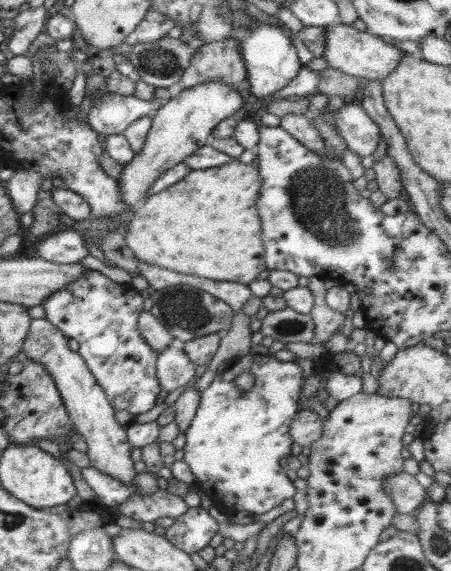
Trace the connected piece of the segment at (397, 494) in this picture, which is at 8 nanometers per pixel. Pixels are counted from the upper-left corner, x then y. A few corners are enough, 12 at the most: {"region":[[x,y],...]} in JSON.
{"region":[[406,472],[387,476],[383,485],[397,512],[414,514],[428,489]]}

